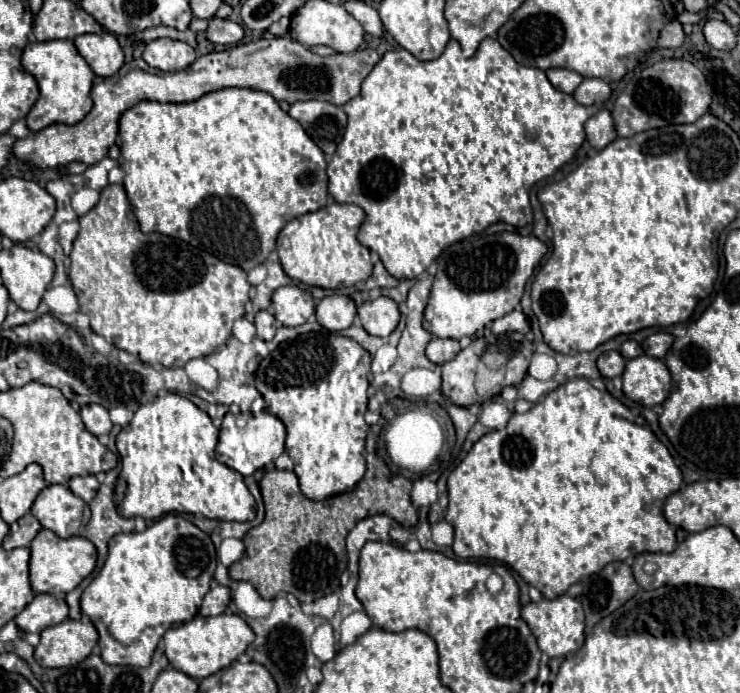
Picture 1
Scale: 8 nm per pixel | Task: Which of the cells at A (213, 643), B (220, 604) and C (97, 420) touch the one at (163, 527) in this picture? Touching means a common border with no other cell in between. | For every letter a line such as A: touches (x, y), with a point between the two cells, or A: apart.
A: touches (178, 624)
B: touches (204, 596)
C: apart

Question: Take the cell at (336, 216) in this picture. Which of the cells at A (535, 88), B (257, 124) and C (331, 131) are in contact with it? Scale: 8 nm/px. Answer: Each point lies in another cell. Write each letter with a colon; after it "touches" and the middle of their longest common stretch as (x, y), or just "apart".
A: touches (359, 225)
B: touches (294, 218)
C: apart

